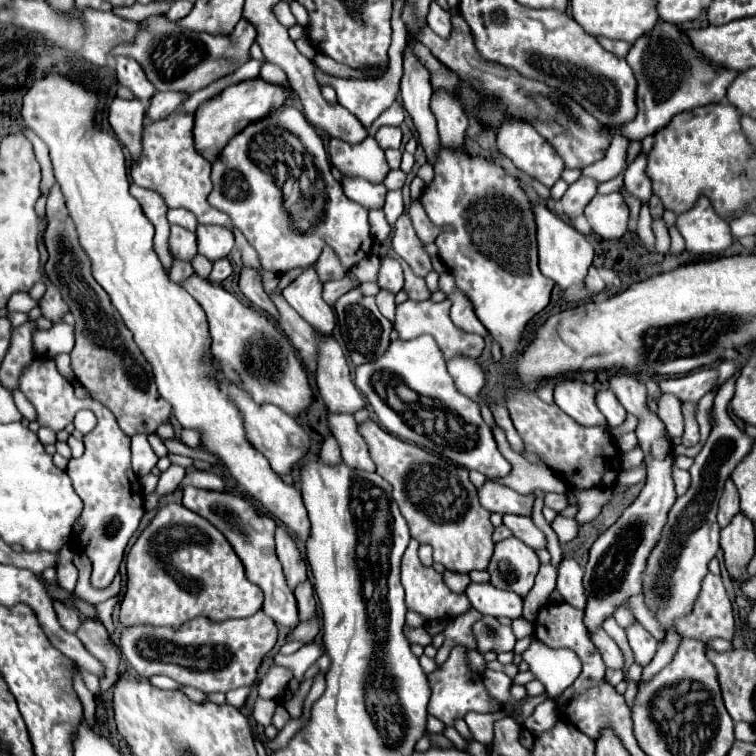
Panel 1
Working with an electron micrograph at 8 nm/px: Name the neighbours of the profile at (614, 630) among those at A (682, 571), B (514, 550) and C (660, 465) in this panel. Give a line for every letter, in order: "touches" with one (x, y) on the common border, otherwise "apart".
A: apart
B: apart
C: touches (605, 620)

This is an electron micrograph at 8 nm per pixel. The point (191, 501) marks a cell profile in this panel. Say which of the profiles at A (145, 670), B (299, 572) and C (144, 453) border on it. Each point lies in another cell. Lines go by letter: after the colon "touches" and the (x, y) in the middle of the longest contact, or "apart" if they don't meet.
A: touches (269, 617)
B: touches (279, 561)
C: apart

